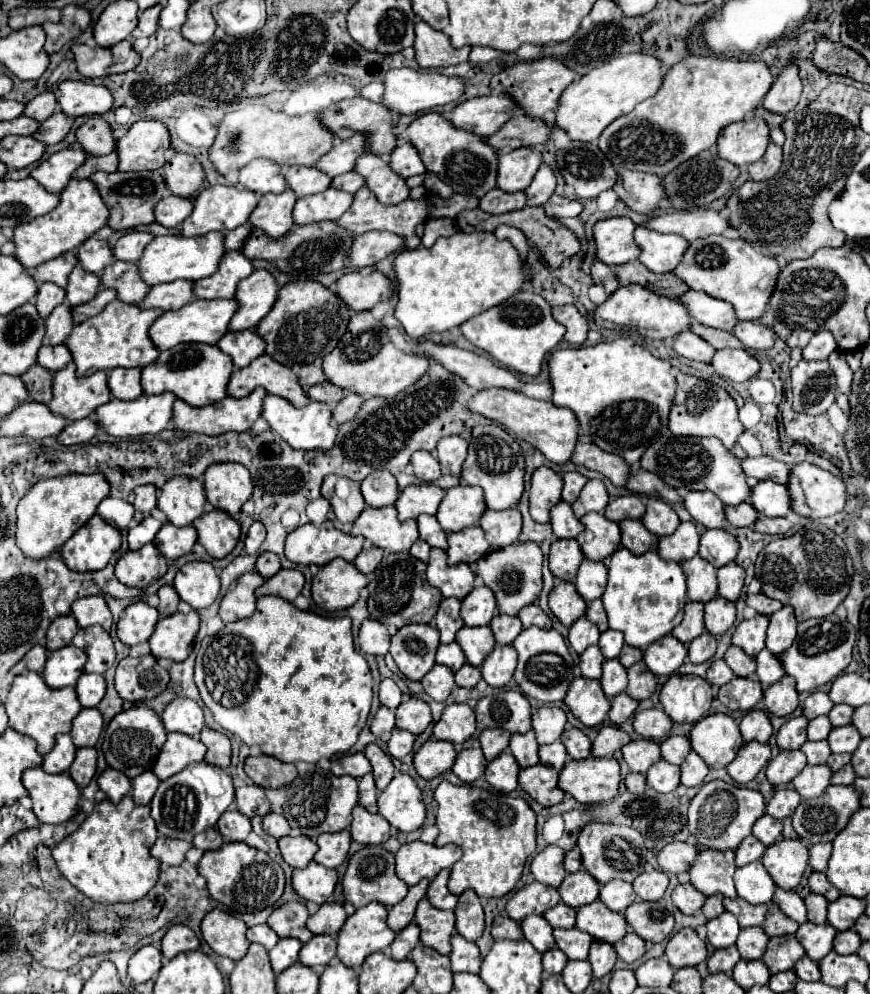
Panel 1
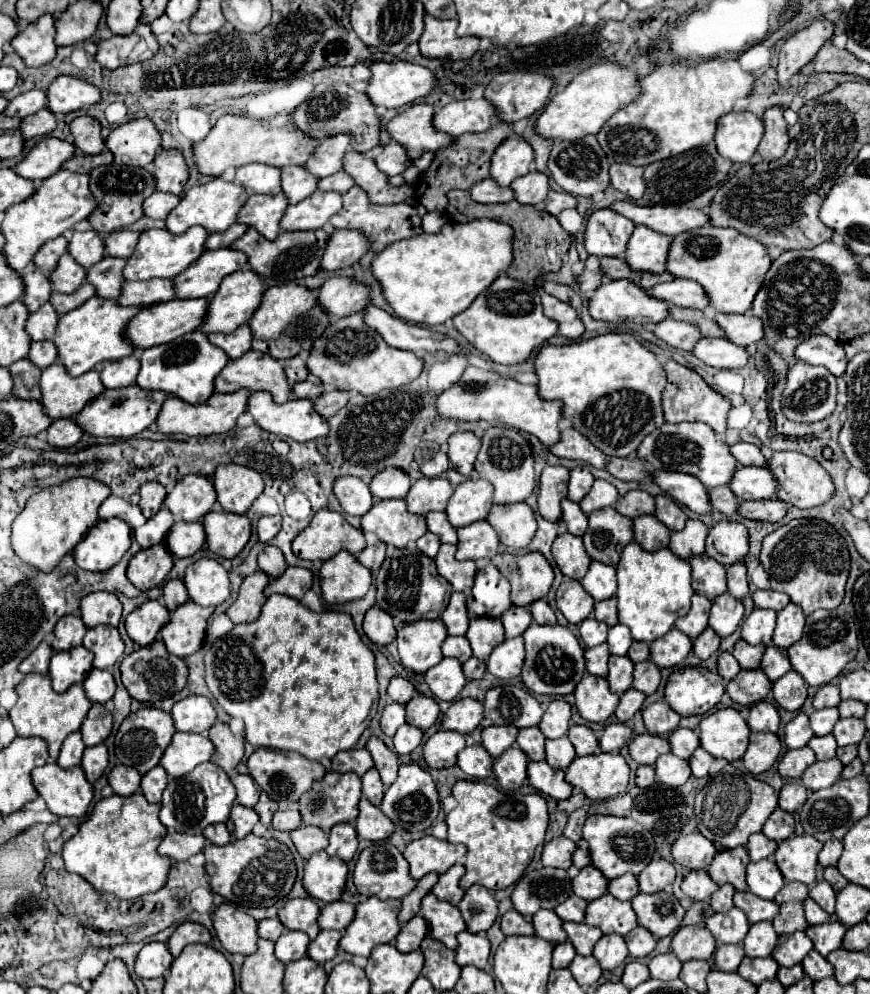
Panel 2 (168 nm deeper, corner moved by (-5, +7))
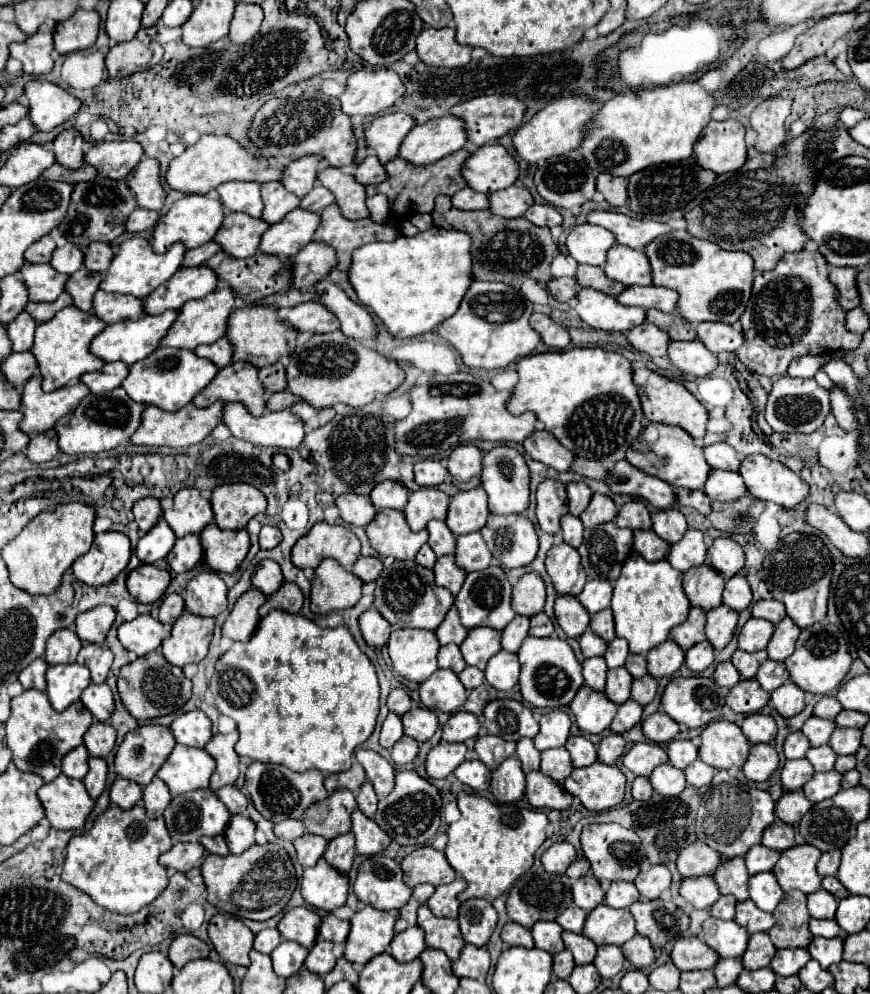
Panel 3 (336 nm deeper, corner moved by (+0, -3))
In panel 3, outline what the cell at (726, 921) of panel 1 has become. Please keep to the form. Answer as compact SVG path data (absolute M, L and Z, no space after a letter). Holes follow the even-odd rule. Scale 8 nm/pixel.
M710 918L704 922L704 942L716 950L722 958L742 956L748 944L748 932L734 920Z

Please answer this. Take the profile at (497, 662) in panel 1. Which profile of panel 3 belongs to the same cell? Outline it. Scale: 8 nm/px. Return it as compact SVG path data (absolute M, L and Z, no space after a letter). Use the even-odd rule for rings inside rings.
M500 650L494 658L490 658L484 672L486 672L486 682L496 690L512 690L518 684L520 676L518 654Z

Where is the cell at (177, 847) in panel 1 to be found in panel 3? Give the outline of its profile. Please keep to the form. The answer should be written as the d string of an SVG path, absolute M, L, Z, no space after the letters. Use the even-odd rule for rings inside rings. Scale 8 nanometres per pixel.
M178 842L174 844L168 852L164 852L160 856L160 864L166 868L174 868L178 872L188 872L194 868L194 864L204 856L202 846L196 844L188 844L188 842Z

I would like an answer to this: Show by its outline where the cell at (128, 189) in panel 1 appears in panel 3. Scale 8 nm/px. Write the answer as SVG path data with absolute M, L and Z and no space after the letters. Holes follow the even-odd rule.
M98 176L90 182L80 182L74 186L70 210L66 222L62 222L60 232L68 238L68 242L76 246L88 246L90 242L106 242L110 244L122 232L126 232L126 218L138 208L136 196L132 194L126 180L110 180L106 176Z

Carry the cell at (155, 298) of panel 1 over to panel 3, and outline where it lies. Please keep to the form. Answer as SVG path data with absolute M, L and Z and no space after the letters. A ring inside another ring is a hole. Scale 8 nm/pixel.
M98 290L98 294L94 296L94 312L106 324L138 320L144 316L144 302L130 294L110 294Z

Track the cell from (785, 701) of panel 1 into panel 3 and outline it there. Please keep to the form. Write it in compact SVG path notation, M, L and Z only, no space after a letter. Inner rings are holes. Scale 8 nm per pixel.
M786 682L778 690L772 692L770 702L772 702L772 706L776 708L776 712L780 716L792 718L792 716L796 716L796 714L800 714L804 710L804 706L806 706L806 694L794 682Z

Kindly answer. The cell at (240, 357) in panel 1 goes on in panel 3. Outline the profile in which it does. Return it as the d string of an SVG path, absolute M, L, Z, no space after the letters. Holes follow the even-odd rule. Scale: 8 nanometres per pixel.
M224 336L224 338L220 338L220 340L214 342L214 344L198 346L194 352L196 352L198 356L202 356L202 358L208 358L208 360L214 362L218 368L224 368L224 366L228 366L228 364L232 362L234 346L232 346L232 342Z

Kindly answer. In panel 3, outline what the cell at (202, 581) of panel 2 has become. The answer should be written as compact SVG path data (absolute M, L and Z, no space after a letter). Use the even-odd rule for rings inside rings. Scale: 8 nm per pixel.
M200 572L186 586L186 610L198 616L218 616L226 610L226 584L216 572Z

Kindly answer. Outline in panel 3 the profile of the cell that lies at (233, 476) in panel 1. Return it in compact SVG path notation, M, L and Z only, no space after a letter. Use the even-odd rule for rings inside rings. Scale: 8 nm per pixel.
M222 484L212 490L214 522L222 530L246 528L248 520L266 510L264 494L250 484Z

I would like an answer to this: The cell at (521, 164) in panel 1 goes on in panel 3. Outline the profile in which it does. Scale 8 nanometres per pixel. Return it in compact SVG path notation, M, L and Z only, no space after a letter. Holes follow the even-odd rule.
M502 144L480 146L468 162L464 162L462 176L476 192L492 194L512 186L518 180L520 166Z

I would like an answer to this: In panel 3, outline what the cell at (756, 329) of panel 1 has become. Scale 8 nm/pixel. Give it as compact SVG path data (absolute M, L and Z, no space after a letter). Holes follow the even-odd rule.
M702 322L698 324L698 340L714 354L736 352L744 344L744 330L726 322Z

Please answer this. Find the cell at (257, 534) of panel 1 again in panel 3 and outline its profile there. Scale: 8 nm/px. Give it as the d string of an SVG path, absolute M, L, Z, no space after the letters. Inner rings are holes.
M262 526L262 530L260 530L260 548L262 550L270 550L270 548L278 546L280 540L282 540L282 534L276 526Z

